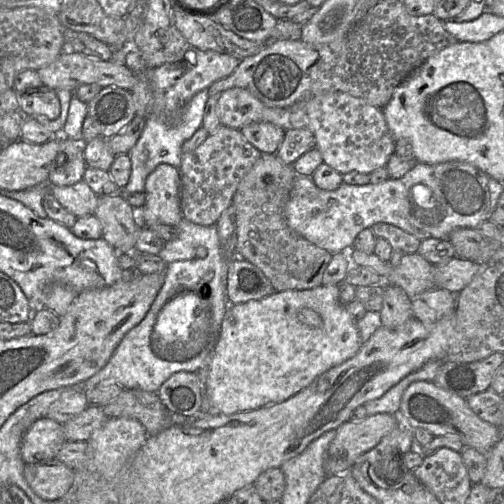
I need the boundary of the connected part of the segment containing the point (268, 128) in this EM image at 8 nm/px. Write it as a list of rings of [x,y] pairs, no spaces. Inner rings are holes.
[[[268,122],[251,123],[240,129],[244,138],[262,154],[276,154],[285,131]]]

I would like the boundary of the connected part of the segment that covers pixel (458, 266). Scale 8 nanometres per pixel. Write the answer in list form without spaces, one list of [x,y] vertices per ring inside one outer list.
[[[455,256],[443,265],[434,266],[435,286],[459,294],[481,269],[480,265]]]

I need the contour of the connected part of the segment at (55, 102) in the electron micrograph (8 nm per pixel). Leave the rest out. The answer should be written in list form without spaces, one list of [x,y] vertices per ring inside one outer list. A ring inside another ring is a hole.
[[[40,86],[18,92],[19,111],[24,116],[45,115],[51,120],[59,117],[61,105],[54,89]]]

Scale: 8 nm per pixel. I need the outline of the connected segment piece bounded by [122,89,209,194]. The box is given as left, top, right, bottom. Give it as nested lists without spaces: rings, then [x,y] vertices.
[[[207,89],[195,94],[185,106],[180,122],[174,126],[166,124],[155,114],[151,114],[147,117],[146,125],[141,136],[128,152],[131,161],[131,175],[127,185],[122,188],[125,193],[135,194],[144,192],[148,175],[159,164],[169,164],[177,168],[181,166],[183,155],[182,145],[202,126],[205,105],[208,98],[209,94]]]

